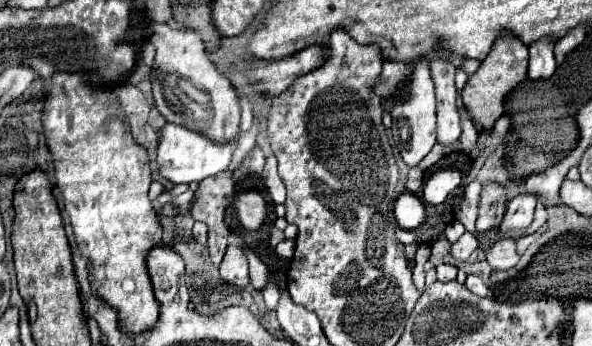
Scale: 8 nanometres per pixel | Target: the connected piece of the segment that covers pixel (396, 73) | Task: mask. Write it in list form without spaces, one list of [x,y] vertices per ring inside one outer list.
[[[384,58],[380,78],[374,82],[374,92],[380,98],[388,98],[398,92],[398,88],[402,86],[402,78],[406,78],[406,64]]]

